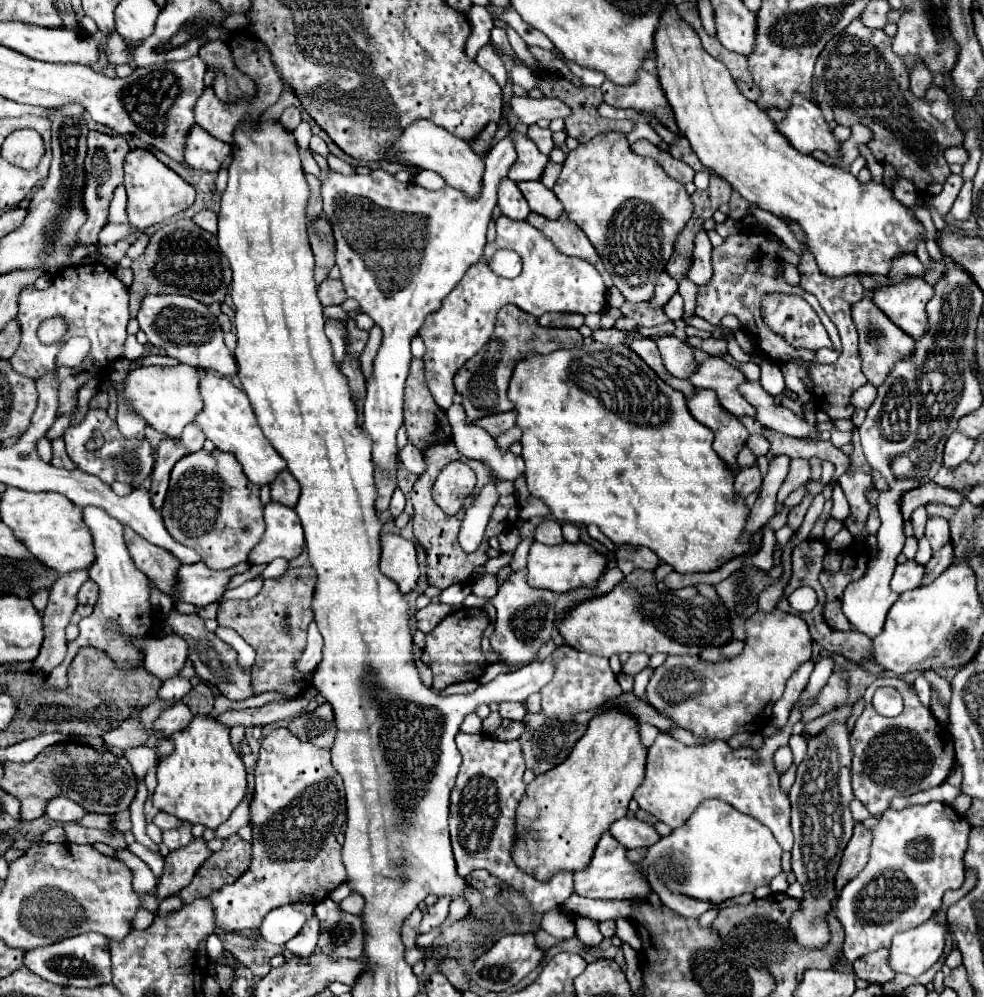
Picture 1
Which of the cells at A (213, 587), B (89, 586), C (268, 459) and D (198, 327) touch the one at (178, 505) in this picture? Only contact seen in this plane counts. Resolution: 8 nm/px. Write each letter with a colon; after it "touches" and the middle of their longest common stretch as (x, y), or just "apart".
A: touches (222, 569)
B: apart
C: touches (240, 466)
D: apart

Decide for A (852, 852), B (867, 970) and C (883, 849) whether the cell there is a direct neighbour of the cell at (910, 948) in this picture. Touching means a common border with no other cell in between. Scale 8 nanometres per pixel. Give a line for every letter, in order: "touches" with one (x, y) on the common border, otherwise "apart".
A: apart
B: touches (888, 964)
C: touches (907, 929)

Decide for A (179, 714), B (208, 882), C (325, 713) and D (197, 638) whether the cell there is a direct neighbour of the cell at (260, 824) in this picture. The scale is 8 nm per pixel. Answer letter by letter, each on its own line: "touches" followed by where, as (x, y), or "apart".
A: apart
B: touches (238, 877)
C: touches (305, 740)
D: apart

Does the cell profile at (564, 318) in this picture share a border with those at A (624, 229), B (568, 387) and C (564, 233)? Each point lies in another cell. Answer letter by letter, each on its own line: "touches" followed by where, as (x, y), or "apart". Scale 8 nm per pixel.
A: apart
B: apart
C: apart

